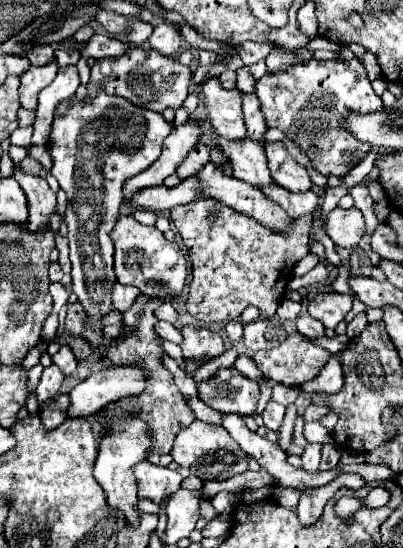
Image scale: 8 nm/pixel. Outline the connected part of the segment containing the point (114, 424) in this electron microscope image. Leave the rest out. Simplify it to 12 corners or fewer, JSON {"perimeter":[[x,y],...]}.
{"perimeter":[[139,407],[105,409],[93,475],[113,509],[139,525],[133,467],[153,441]]}

